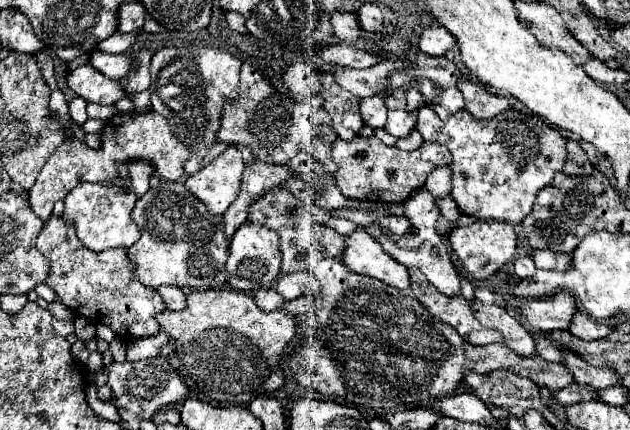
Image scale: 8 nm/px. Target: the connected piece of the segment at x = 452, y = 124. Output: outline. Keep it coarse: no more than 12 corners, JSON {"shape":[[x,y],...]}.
{"shape":[[515,108],[445,122],[423,140],[453,154],[463,214],[521,224],[565,164],[565,138]]}

